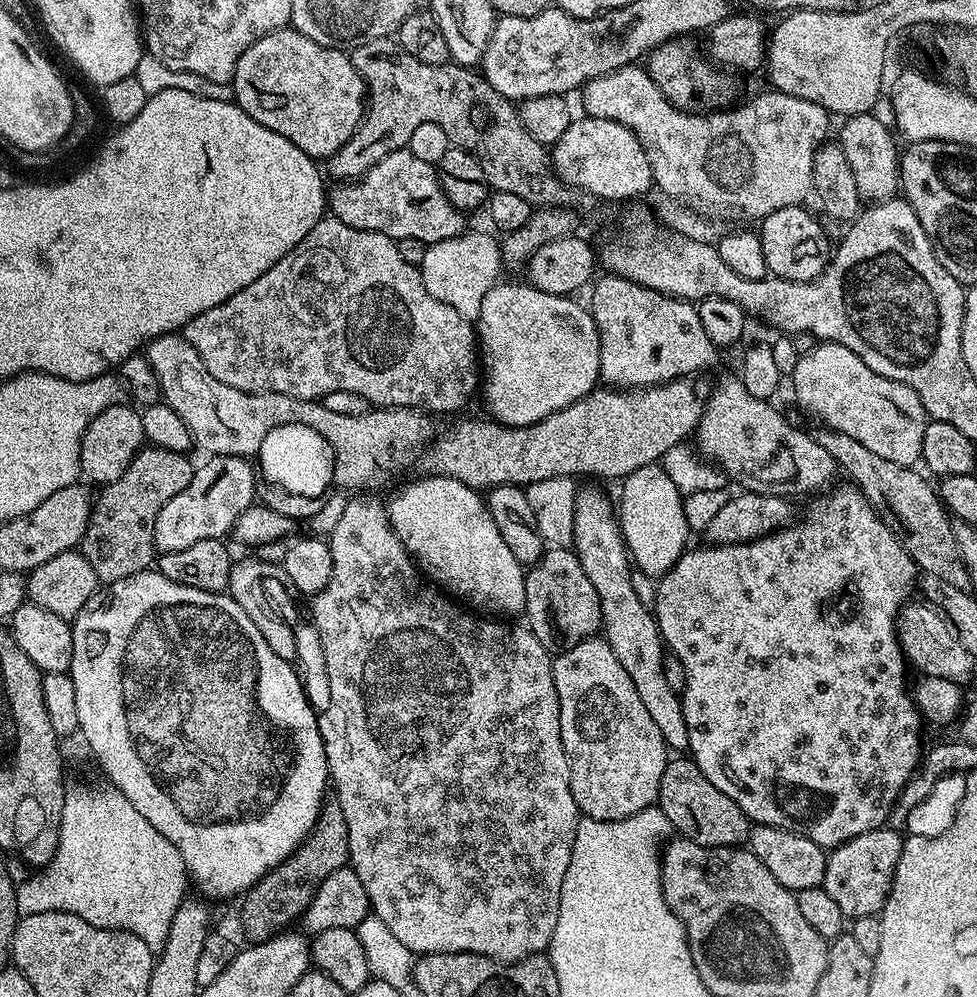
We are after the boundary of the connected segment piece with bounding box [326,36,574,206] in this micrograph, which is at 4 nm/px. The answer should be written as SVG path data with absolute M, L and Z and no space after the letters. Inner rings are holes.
M386 36L351 49L350 57L358 74L364 79L368 97L356 132L334 155L327 157L329 177L337 176L337 181L351 182L363 176L378 162L382 162L386 154L394 154L400 148L409 147L410 125L422 126L422 122L434 122L437 126L442 126L442 130L446 130L449 145L466 150L471 156L478 158L488 179L489 189L518 194L518 198L526 198L526 202L533 206L564 206L569 203L568 199L574 195L573 189L556 175L549 149L530 138L526 126L522 126L520 121L517 105L498 94L498 90L494 90L494 86L490 86L490 82L486 82L479 71L455 62L418 62L414 54L402 50L399 42Z

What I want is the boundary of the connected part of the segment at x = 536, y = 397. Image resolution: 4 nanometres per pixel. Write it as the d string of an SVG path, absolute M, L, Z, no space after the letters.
M497 282L493 288L482 298L482 310L478 321L478 352L482 357L482 396L484 392L484 404L489 408L491 419L510 428L526 426L570 406L574 401L587 396L589 392L597 387L600 380L600 335L596 329L596 323L592 317L591 311L580 304L575 304L572 296L555 296L546 294L542 290L532 287L527 282L521 284L504 284Z

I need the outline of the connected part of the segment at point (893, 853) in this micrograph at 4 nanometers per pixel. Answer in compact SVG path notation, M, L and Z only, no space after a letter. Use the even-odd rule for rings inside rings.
M881 826L828 852L826 878L822 887L844 911L845 917L874 916L884 908L894 882L894 870L902 854L905 837L891 826Z

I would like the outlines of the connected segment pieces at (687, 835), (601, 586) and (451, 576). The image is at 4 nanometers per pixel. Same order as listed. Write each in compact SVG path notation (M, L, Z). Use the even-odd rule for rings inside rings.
M684 758L684 760L669 759L666 770L662 774L658 807L664 811L666 818L672 823L673 829L683 839L693 840L702 846L735 848L743 845L748 839L750 821L747 814L741 810L738 802L734 802L734 798L726 798L726 794L722 794L722 790L718 790L718 786L714 786L714 782L710 782L710 778L706 778L706 774L702 774L702 770L698 770L698 766L690 758Z
M592 488L585 492L583 489L577 495L571 547L582 562L582 570L586 570L586 578L590 578L598 594L603 639L614 650L618 662L622 662L622 670L630 674L630 682L634 682L634 690L638 690L638 698L642 698L650 718L654 718L654 726L658 726L658 734L662 734L665 744L672 750L687 749L684 706L678 693L670 690L670 682L666 682L666 645L660 636L660 627L656 624L653 609L642 606L634 590L634 565L624 544L624 535L620 532L617 509L613 501L611 504L602 493Z
M428 474L425 480L406 485L392 501L387 501L386 507L387 520L396 536L404 543L409 557L420 563L419 571L429 581L437 580L432 582L445 593L481 613L496 618L523 613L525 565L510 554L494 518L490 518L485 497L477 489L449 476Z

